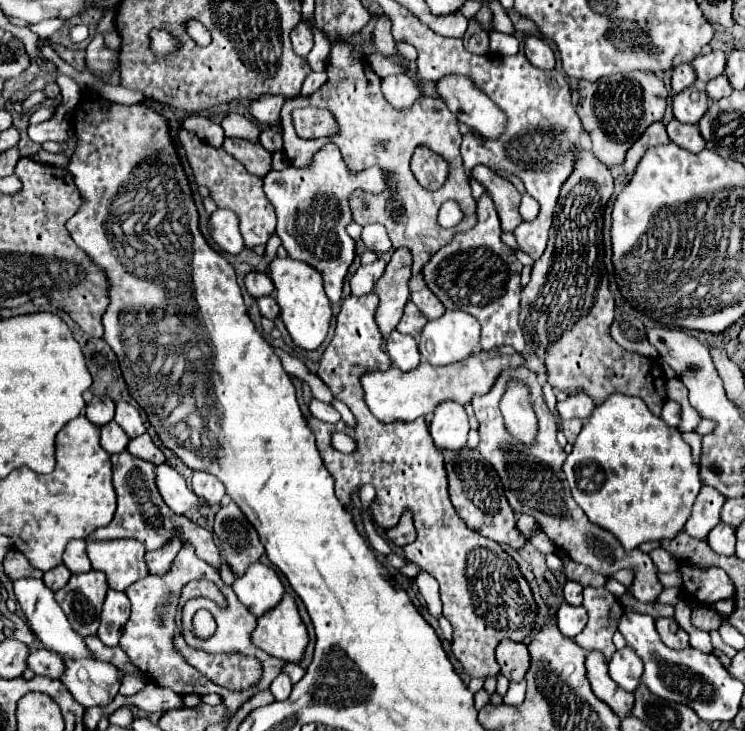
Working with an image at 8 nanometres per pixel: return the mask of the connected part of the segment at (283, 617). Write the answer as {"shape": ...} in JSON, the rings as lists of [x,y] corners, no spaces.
{"shape":[[[283,595],[279,605],[269,609],[259,617],[257,629],[251,635],[251,641],[267,651],[273,657],[279,657],[287,663],[299,663],[305,647],[309,643],[307,629],[299,617],[295,599],[291,595]]]}

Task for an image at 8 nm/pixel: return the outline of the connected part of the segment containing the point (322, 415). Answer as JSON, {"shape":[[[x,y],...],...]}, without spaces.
{"shape":[[[317,399],[311,401],[309,409],[311,409],[313,417],[317,417],[319,421],[325,421],[325,423],[337,423],[337,421],[341,419],[341,415],[335,411],[335,407],[331,407],[331,405],[327,405],[327,403],[321,403],[321,401],[317,401]]]}

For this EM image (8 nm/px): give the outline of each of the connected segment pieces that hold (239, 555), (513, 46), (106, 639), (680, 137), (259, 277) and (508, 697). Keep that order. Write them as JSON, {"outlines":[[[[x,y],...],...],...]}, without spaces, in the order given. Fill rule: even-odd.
{"outlines":[[[[229,497],[221,501],[221,507],[215,513],[213,533],[235,575],[243,575],[245,569],[265,553],[255,527]]],[[[491,31],[489,39],[491,39],[491,53],[495,55],[515,55],[519,51],[519,41],[513,35]]],[[[109,589],[103,611],[101,611],[101,625],[97,629],[97,637],[107,645],[115,647],[119,645],[119,637],[123,631],[123,625],[129,619],[129,599],[125,593]]],[[[673,119],[667,125],[667,133],[669,133],[669,139],[673,143],[677,143],[679,147],[683,147],[691,153],[699,153],[705,147],[705,139],[701,137],[697,125],[687,125],[687,123],[681,123],[681,121]]],[[[251,271],[245,275],[245,287],[249,291],[251,297],[259,299],[259,297],[265,297],[265,295],[271,295],[273,293],[273,281],[267,273],[263,271]]],[[[511,681],[509,689],[507,689],[505,697],[503,697],[503,701],[507,705],[521,705],[523,699],[525,699],[525,681],[519,681],[519,683]]]]}

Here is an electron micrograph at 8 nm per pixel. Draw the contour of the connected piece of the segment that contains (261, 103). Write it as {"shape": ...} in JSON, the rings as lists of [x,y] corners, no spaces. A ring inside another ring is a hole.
{"shape":[[[267,94],[251,101],[249,115],[261,123],[261,125],[277,125],[279,123],[279,111],[285,104],[286,97],[281,95]]]}

